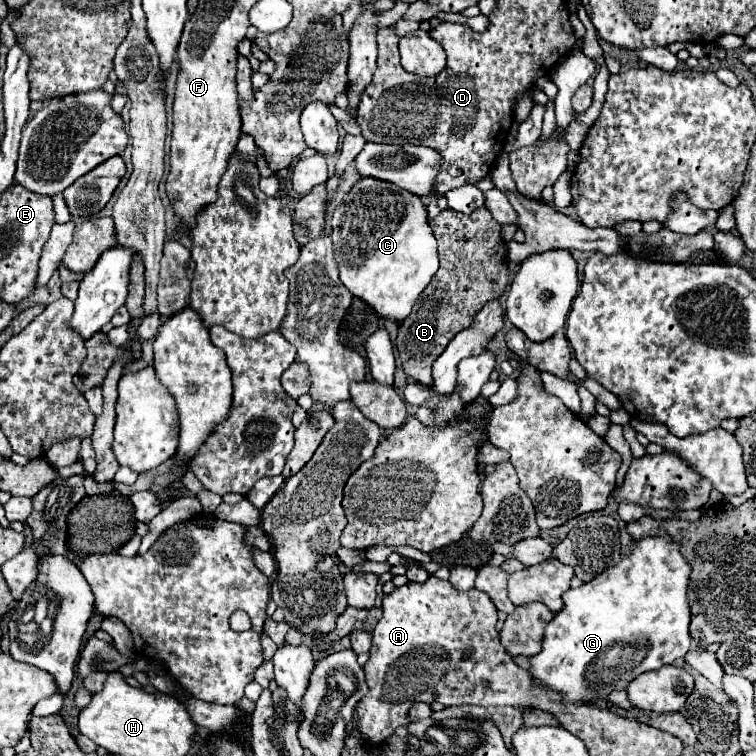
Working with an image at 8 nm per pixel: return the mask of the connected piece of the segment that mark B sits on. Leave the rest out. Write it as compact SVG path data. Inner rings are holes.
M483 206L473 214L461 214L447 208L429 224L439 242L441 266L427 290L419 296L419 302L415 302L415 310L399 324L395 340L403 370L425 388L433 386L433 362L449 340L471 324L473 314L479 312L479 306L483 306L495 290L505 290L509 284L507 246L501 238L501 224L493 220L491 212Z

